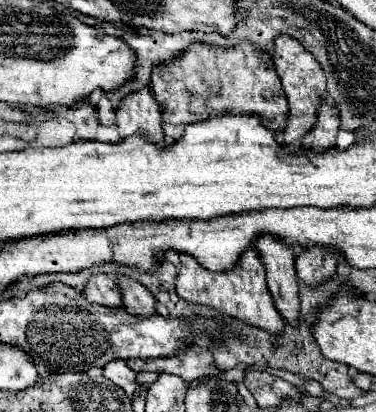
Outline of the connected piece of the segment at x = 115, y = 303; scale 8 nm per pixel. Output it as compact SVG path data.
M96 274L90 278L90 282L84 290L84 298L88 302L96 302L100 306L110 306L110 308L122 306L122 294L120 294L118 282L104 274Z

